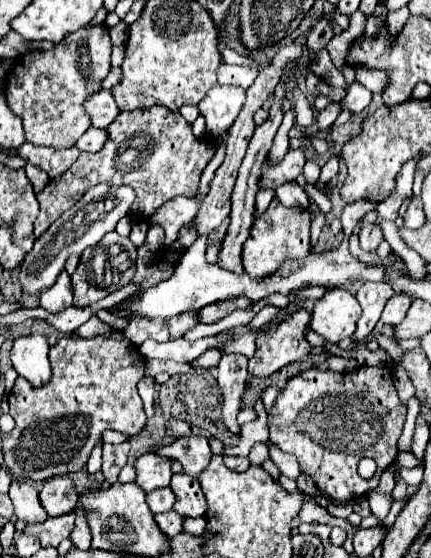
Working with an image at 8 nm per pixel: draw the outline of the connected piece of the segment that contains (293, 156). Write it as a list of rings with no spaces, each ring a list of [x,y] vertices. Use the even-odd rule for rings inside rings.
[[[290,149],[280,163],[270,163],[268,159],[262,165],[260,175],[260,189],[276,189],[284,183],[296,181],[296,177],[302,173],[302,167],[306,163],[302,149]]]

